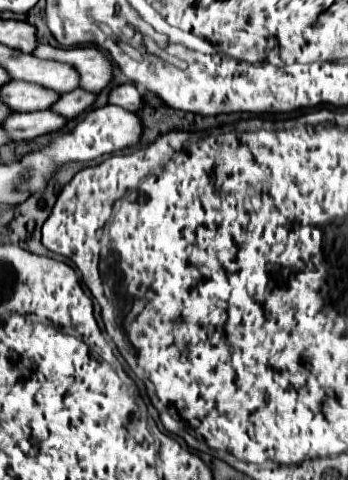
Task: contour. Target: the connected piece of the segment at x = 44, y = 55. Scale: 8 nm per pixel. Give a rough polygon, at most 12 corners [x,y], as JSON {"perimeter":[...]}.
{"perimeter":[[38,44],[32,56],[74,66],[80,88],[100,92],[112,66],[98,48]]}

